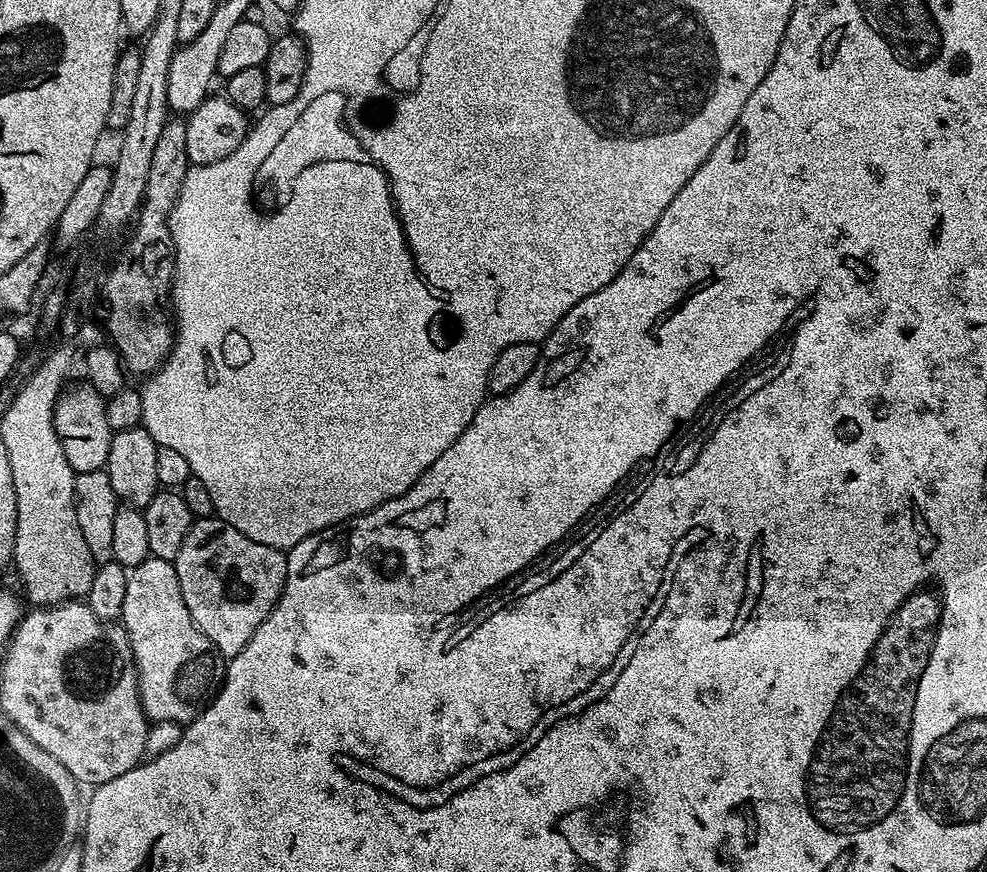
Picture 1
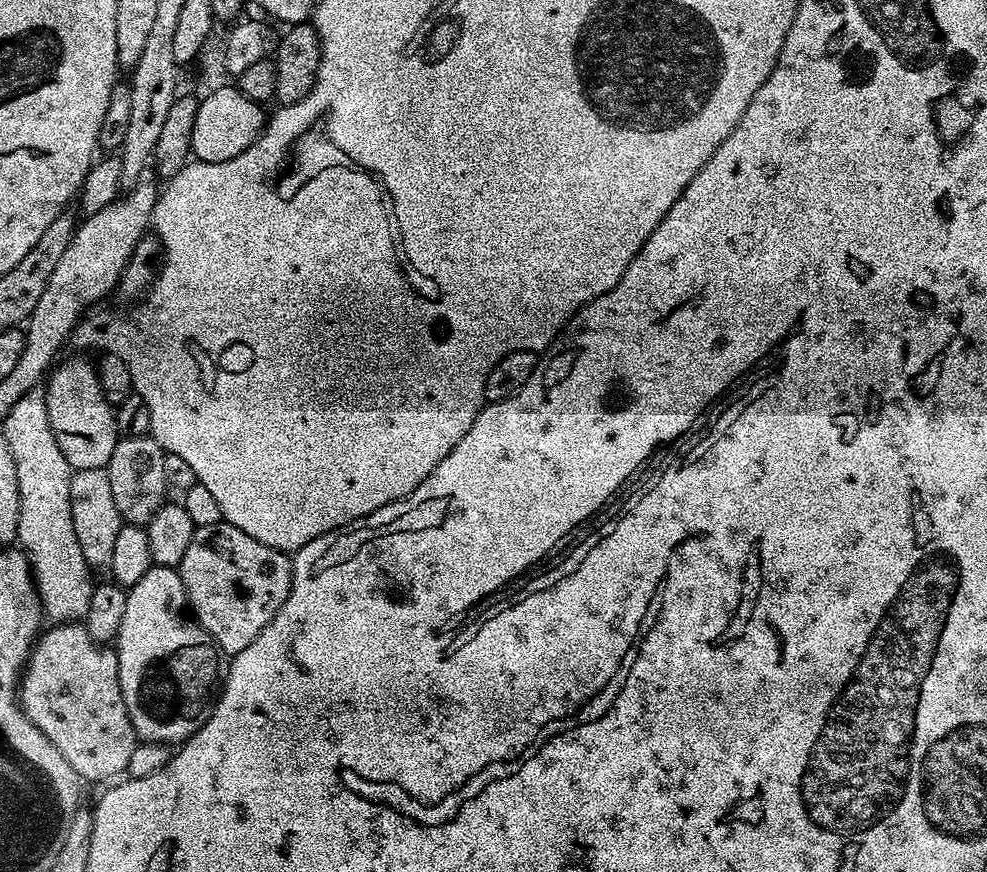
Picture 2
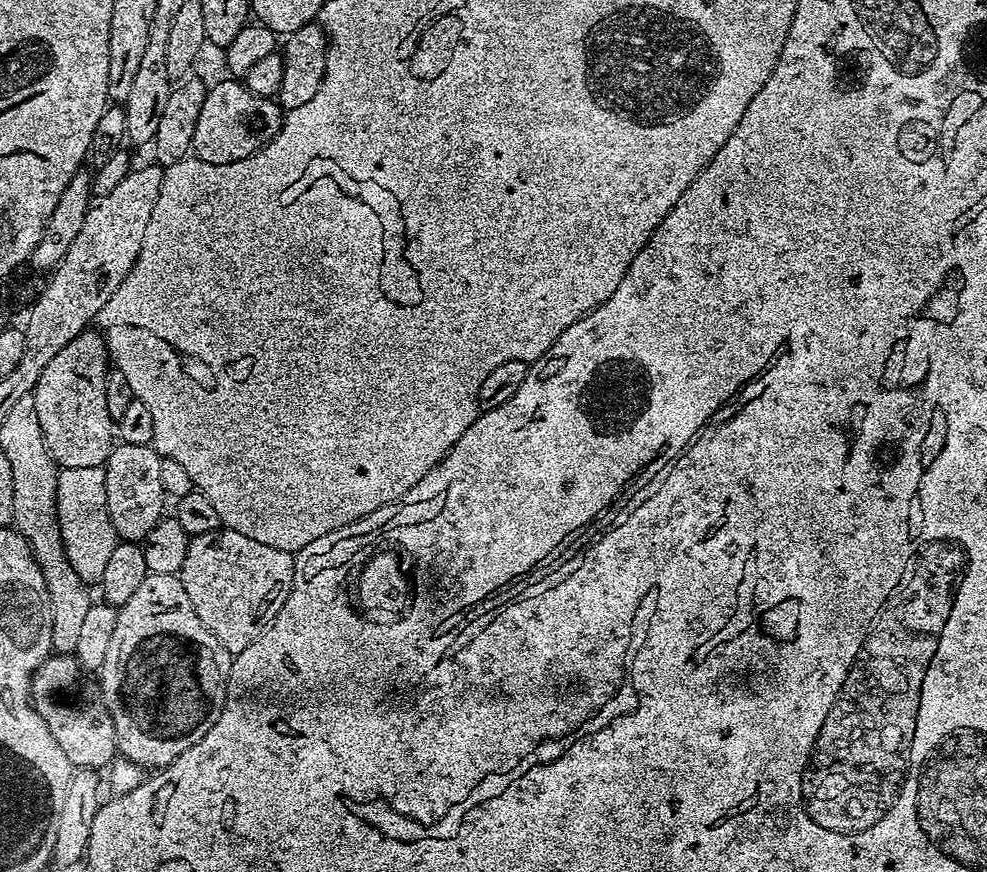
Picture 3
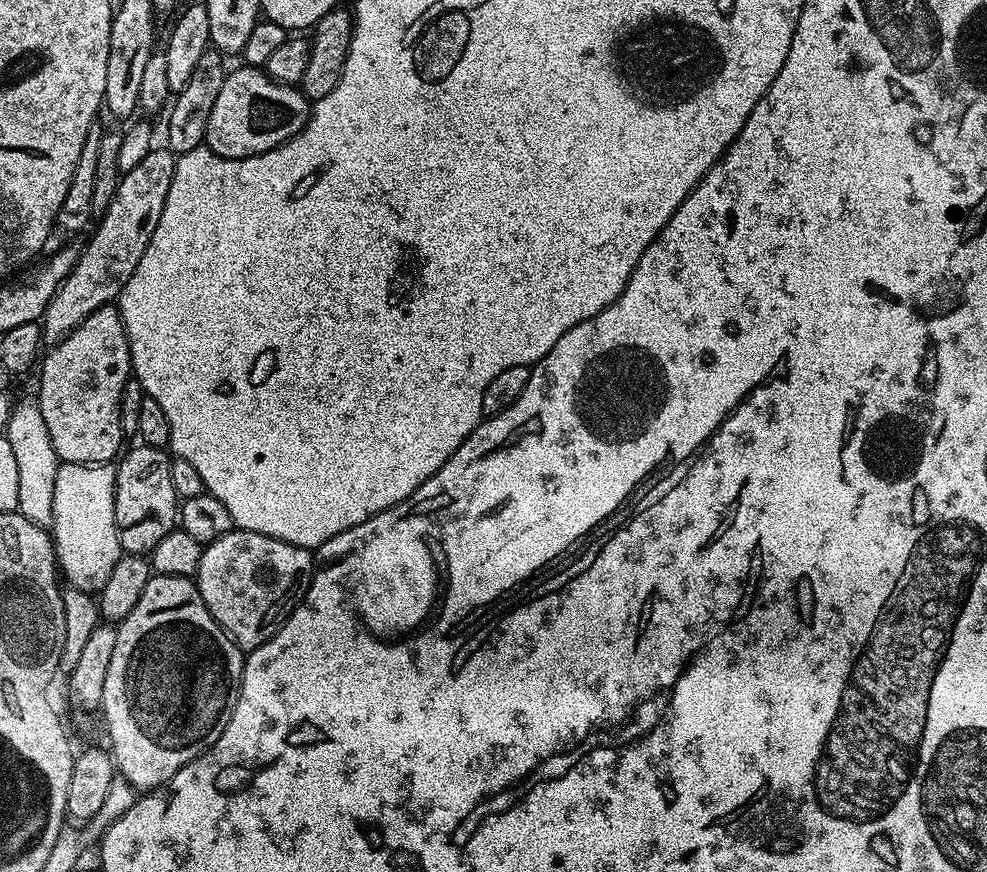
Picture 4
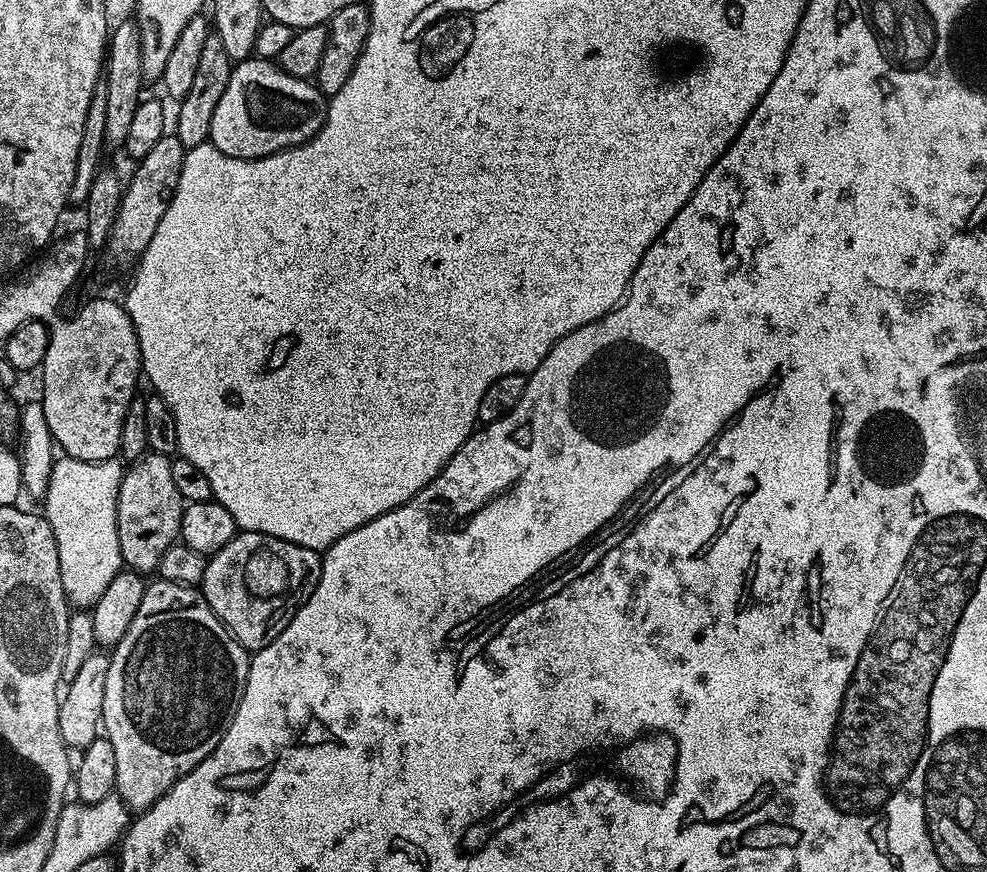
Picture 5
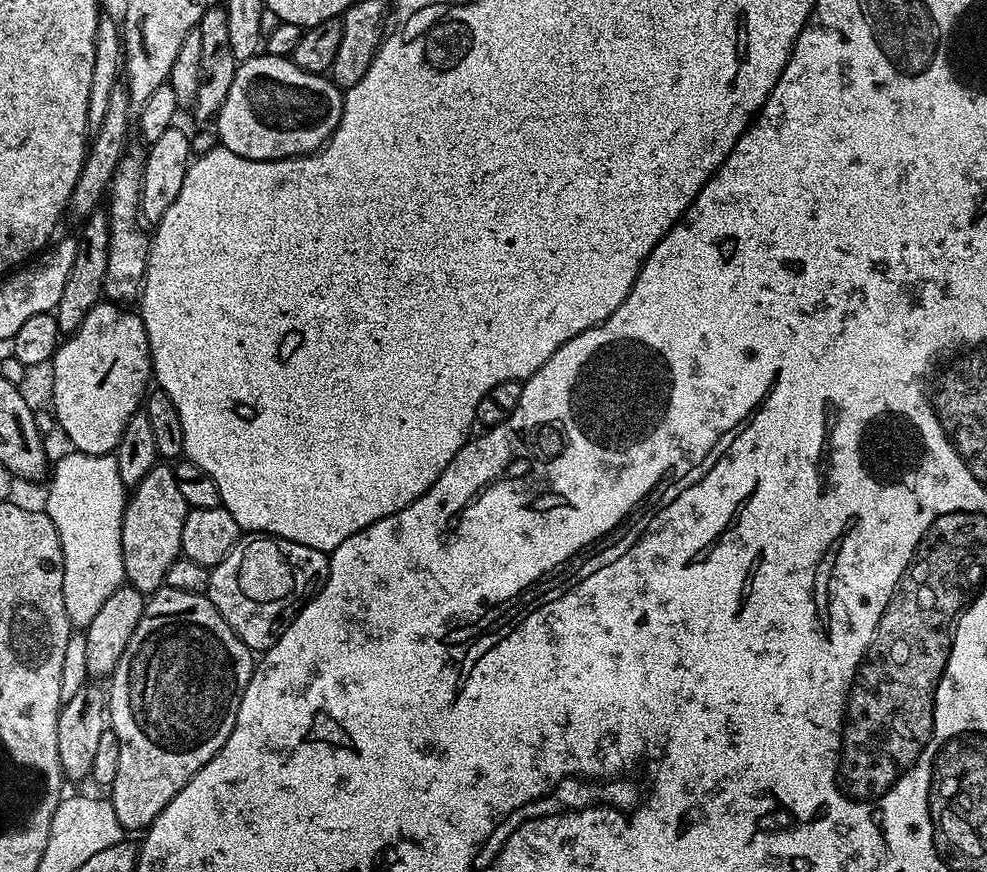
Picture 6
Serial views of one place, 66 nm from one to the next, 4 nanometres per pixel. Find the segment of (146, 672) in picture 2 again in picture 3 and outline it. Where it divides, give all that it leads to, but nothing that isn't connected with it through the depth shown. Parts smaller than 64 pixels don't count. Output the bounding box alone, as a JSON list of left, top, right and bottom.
[98,575,233,770]

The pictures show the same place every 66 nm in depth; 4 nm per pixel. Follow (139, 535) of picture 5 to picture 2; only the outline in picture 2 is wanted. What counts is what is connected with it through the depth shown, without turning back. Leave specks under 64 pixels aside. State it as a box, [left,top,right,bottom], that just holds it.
[107,435,166,525]

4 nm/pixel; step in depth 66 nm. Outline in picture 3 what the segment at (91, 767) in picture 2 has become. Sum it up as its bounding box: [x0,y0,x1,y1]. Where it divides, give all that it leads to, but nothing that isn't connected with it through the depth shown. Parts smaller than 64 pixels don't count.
[32,654,118,770]

